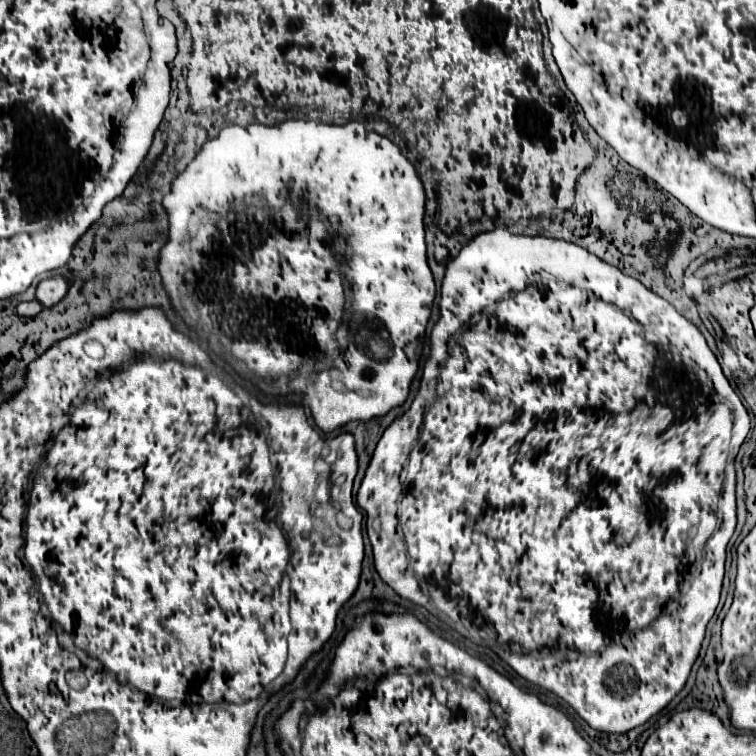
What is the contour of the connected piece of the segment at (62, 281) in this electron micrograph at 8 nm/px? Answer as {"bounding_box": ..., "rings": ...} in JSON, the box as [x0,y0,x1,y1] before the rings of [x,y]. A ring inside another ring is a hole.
{"bounding_box":[35,275,69,307],"rings":[[[53,275],[53,277],[43,279],[43,281],[37,285],[35,299],[37,299],[43,307],[53,307],[53,305],[57,305],[57,303],[67,295],[67,289],[69,289],[67,279],[65,279],[63,275]]]}

